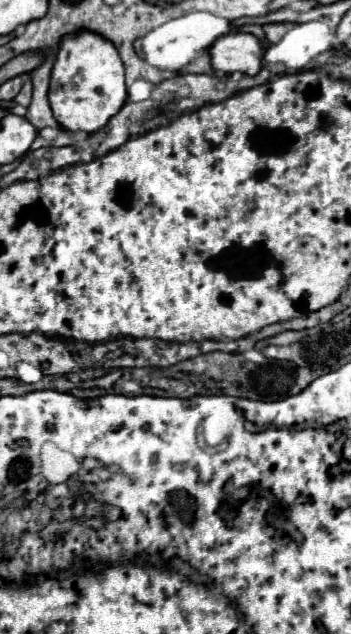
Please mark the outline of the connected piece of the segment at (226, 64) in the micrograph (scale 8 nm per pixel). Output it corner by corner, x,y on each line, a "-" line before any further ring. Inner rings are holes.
230,32
212,44
210,56
216,72
220,70
226,74
240,72
246,76
256,76
264,64
264,46
252,34

